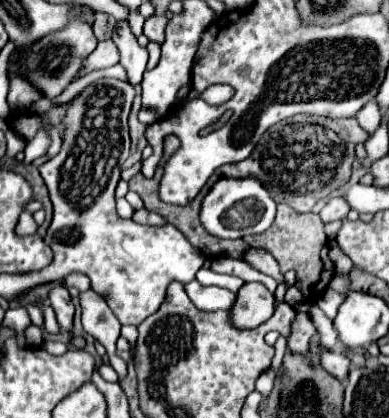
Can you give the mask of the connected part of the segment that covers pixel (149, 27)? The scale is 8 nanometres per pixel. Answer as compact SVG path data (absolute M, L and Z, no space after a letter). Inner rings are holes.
M151 16L145 20L145 26L143 26L143 34L153 40L153 42L164 42L165 34L165 24L167 24L167 18L165 16Z

